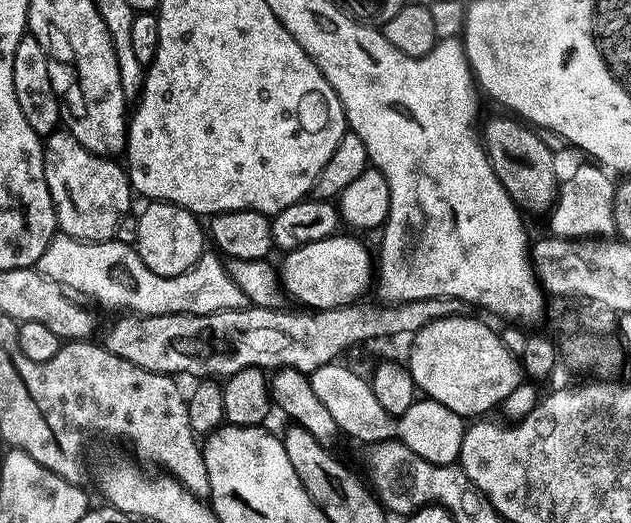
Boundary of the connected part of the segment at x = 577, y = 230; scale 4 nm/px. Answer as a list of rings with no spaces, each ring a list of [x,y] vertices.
[[[585,162],[570,177],[563,179],[558,186],[558,197],[548,213],[549,231],[565,240],[588,240],[591,238],[610,238],[615,235],[614,205],[615,181],[610,181],[611,173],[594,162]]]

